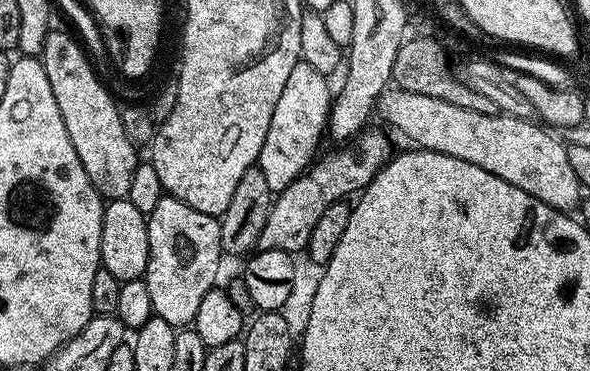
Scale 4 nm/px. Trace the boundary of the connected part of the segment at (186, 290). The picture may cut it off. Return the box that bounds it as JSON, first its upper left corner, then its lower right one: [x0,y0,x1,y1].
[145,195,224,330]

